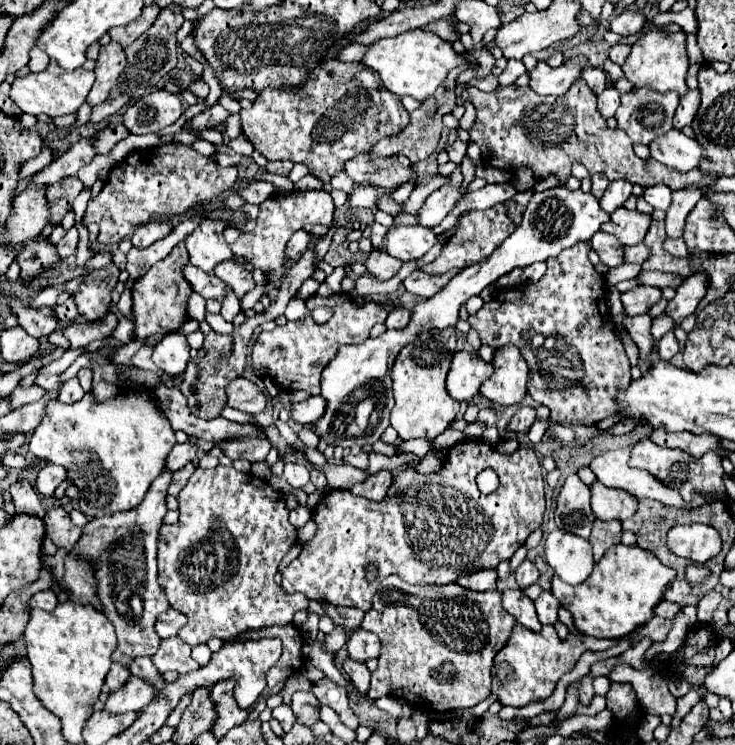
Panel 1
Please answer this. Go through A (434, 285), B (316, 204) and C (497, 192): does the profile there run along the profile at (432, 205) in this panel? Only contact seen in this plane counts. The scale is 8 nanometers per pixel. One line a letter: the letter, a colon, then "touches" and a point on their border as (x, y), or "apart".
A: apart
B: apart
C: touches (449, 211)

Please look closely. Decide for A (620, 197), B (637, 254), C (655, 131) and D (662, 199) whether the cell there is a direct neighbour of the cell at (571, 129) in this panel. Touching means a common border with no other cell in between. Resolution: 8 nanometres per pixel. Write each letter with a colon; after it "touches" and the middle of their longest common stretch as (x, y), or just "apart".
A: touches (622, 179)
B: apart
C: touches (626, 134)
D: touches (661, 183)

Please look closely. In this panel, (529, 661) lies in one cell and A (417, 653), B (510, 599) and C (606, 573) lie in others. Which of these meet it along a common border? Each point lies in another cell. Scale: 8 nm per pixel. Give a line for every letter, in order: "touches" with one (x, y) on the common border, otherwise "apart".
A: touches (496, 654)
B: touches (530, 629)
C: touches (598, 638)

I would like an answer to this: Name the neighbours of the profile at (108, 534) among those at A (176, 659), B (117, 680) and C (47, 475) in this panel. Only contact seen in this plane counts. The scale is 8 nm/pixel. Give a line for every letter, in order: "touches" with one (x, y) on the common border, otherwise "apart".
A: touches (157, 648)
B: touches (121, 665)
C: apart

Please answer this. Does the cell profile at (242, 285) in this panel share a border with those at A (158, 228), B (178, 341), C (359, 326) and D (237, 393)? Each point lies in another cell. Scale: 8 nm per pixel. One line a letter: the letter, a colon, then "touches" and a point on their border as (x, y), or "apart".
A: apart
B: apart
C: apart
D: apart

